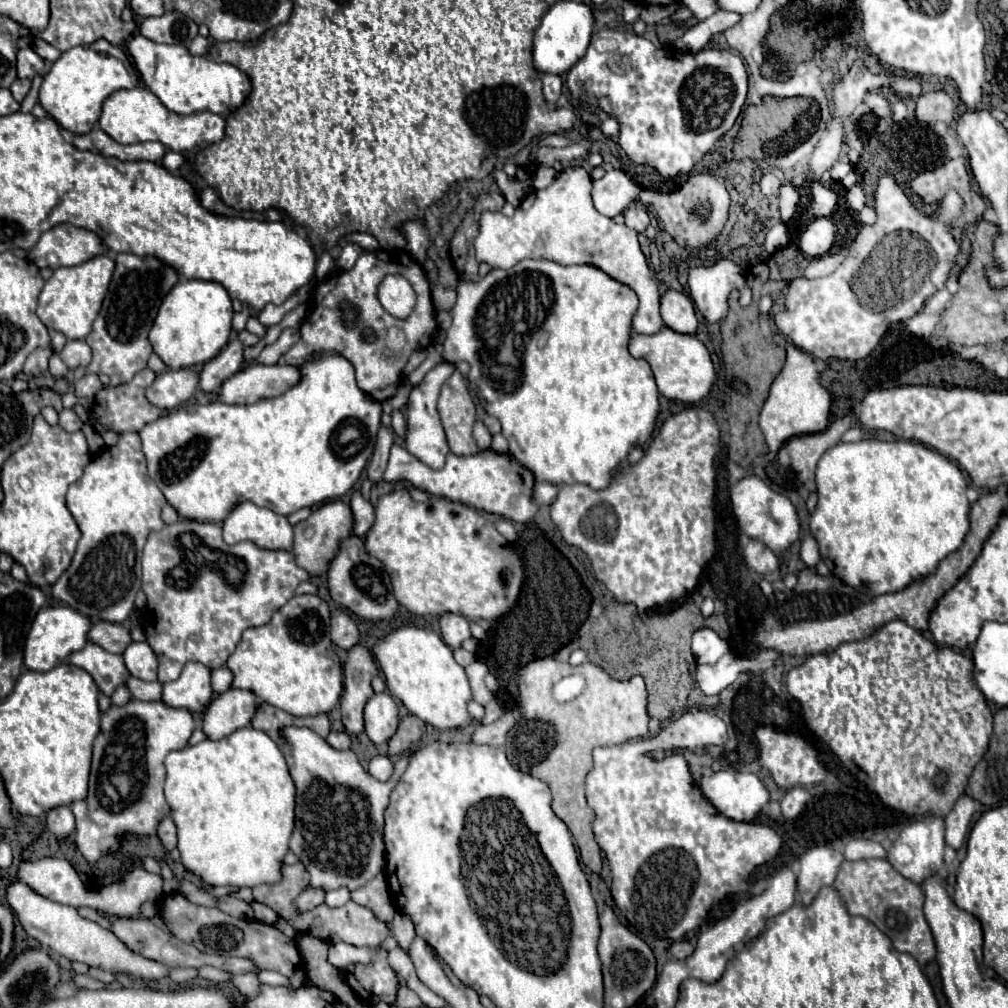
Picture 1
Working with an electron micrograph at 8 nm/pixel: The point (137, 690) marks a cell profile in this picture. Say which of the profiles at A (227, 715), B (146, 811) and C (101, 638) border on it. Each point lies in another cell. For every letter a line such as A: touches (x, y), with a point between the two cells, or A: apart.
A: apart
B: touches (145, 700)
C: apart

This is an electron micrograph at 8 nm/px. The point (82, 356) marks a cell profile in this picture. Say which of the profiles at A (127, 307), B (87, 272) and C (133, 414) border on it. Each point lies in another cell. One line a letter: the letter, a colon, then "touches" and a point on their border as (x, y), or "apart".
A: touches (91, 353)
B: touches (76, 339)
C: apart

